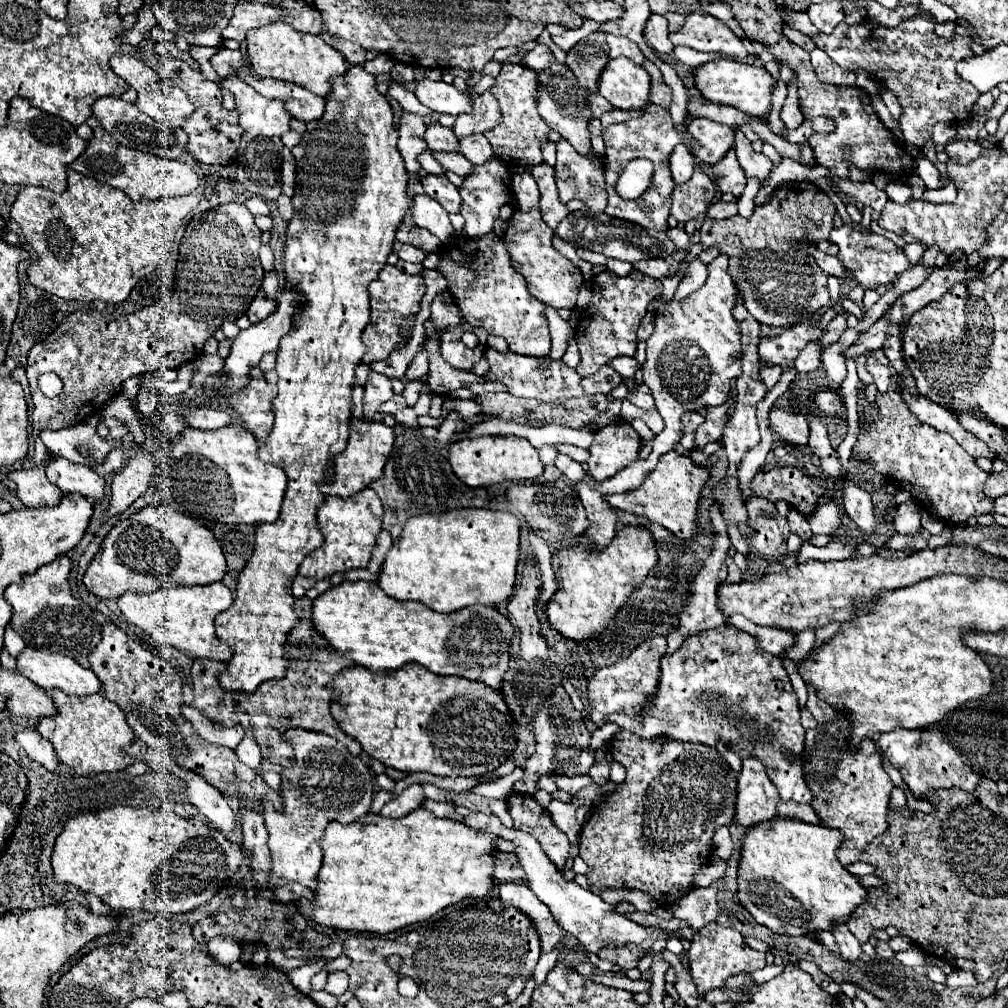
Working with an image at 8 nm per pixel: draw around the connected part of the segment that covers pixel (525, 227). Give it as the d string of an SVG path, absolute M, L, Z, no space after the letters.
M516 173L512 177L512 197L514 197L514 213L508 221L504 243L508 247L514 271L522 273L528 279L530 293L544 305L550 305L554 309L574 309L576 295L584 283L584 277L576 265L572 265L566 257L562 257L552 247L552 241L550 241L552 231L548 231L548 225L542 221L542 215L538 209L540 191L536 187L536 181L530 175Z

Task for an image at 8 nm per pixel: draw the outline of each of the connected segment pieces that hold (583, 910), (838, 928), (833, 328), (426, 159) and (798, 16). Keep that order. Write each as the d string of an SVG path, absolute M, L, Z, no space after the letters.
M472 813L464 819L464 823L472 829L478 829L478 831L488 831L500 839L508 839L514 843L514 855L516 857L522 857L522 869L526 873L526 879L528 879L528 887L536 893L536 897L540 897L544 901L544 905L548 905L548 909L552 911L556 923L572 933L584 947L586 951L590 953L596 953L600 951L600 947L606 947L608 941L616 941L616 943L640 943L644 939L652 939L652 941L658 941L658 939L670 939L674 935L670 933L664 933L660 929L650 929L650 927L642 927L630 919L626 919L624 915L618 915L614 913L614 907L604 903L600 899L600 895L588 891L588 889L582 889L576 881L566 881L562 871L558 871L558 867L546 857L546 853L542 851L540 843L524 833L524 831L516 831L516 829L508 829L500 823L500 819L496 819L496 815L488 815L488 813Z
M834 923L830 931L832 931L834 939L836 939L836 945L838 945L842 957L846 961L856 961L860 957L862 949L860 949L860 941L848 931L848 927L844 923Z
M838 315L834 321L830 321L830 325L826 327L826 331L824 331L824 335L820 337L820 347L822 347L822 351L830 345L830 343L836 343L838 339L840 339L840 335L842 335L842 331L846 329L846 315Z
M424 151L424 153L420 153L418 155L418 163L420 163L420 167L426 171L426 173L446 173L444 171L444 167L440 167L438 163L434 163L434 159L432 159L432 155L428 155L428 151Z
M786 7L786 9L780 11L780 17L782 17L782 21L784 21L786 25L790 25L790 27L802 31L804 35L814 35L814 33L818 33L816 27L812 27L808 15L802 13L802 11L792 11L792 9Z

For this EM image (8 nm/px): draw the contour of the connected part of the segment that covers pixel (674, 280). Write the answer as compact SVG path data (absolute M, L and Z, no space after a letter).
M676 275L676 277L664 277L664 279L662 279L664 291L662 291L662 295L660 295L660 303L666 303L666 301L670 301L670 299L674 297L674 291L676 291L676 287L678 287L680 277L682 277L682 275Z

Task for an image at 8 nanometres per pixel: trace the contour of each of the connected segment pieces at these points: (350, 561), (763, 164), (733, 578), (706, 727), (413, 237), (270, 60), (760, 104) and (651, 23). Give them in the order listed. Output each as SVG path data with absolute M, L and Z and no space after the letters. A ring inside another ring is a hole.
M362 489L352 497L324 497L322 505L318 505L318 525L324 535L324 543L312 551L302 563L298 573L302 577L314 579L328 579L334 573L350 571L350 569L364 569L368 567L370 555L374 551L376 537L382 527L382 503L380 497L370 489Z
M736 129L736 153L738 153L738 161L740 161L740 167L744 169L746 177L756 177L760 183L770 175L770 169L772 169L772 163L768 157L764 157L762 153L756 153L750 145L750 141Z
M730 557L726 558L726 564L728 567L728 575L726 580L721 583L721 585L724 583L734 583L734 582L738 582L741 581L742 579L742 571L736 566L736 564L734 563L733 559Z
M720 627L708 635L694 635L692 639L686 639L680 651L664 655L660 659L660 681L656 695L648 697L638 715L630 717L624 711L618 711L608 715L606 721L616 723L620 729L628 729L642 739L666 735L668 739L672 737L676 741L702 743L708 747L716 747L720 739L726 747L736 751L740 759L760 759L770 781L776 785L780 799L796 803L812 801L812 791L808 791L808 785L804 783L800 759L796 759L796 747L804 747L804 727L800 725L798 699L790 677L776 655L756 651L756 639L750 639L750 635L738 633L732 627ZM724 647L732 647L732 651L726 653Z
M404 223L396 229L396 239L410 243L414 247L420 247L426 253L436 253L436 249L440 247L440 241L430 231L424 231L420 227L410 227Z
M270 23L256 31L248 31L248 59L258 77L272 77L282 81L292 81L320 97L330 93L330 79L336 75L346 75L348 61L340 51L324 43L320 35L304 35L288 27L288 23Z
M716 59L708 61L694 71L694 85L696 89L712 103L724 103L740 109L746 115L764 119L770 113L770 99L774 91L774 79L764 67L744 65L730 59Z
M650 15L650 19L646 21L644 27L644 37L646 43L660 55L668 55L672 53L672 43L668 43L668 27L666 27L666 19L660 15Z

